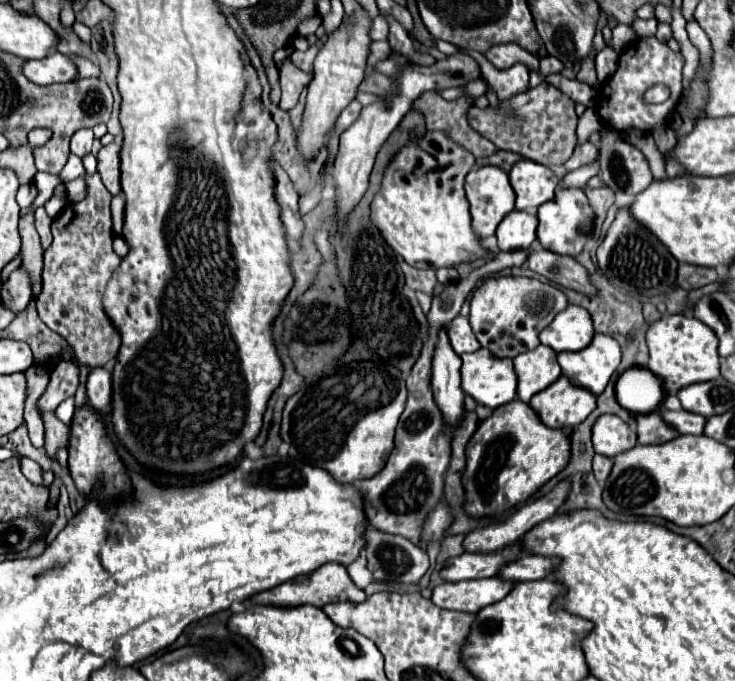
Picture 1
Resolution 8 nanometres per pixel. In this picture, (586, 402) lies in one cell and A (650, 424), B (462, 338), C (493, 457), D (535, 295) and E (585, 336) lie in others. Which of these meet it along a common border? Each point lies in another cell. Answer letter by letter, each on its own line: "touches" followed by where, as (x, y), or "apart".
A: apart
B: apart
C: touches (541, 420)
D: apart
E: apart

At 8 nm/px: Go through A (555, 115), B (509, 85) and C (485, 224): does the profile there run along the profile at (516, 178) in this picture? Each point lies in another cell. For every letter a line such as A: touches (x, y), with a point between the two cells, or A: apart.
A: touches (537, 162)
B: apart
C: touches (513, 190)

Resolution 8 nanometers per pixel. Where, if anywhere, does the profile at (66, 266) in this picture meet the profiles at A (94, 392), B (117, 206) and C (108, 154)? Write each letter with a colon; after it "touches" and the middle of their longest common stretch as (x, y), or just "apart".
A: touches (100, 366)
B: touches (110, 215)
C: touches (103, 183)

